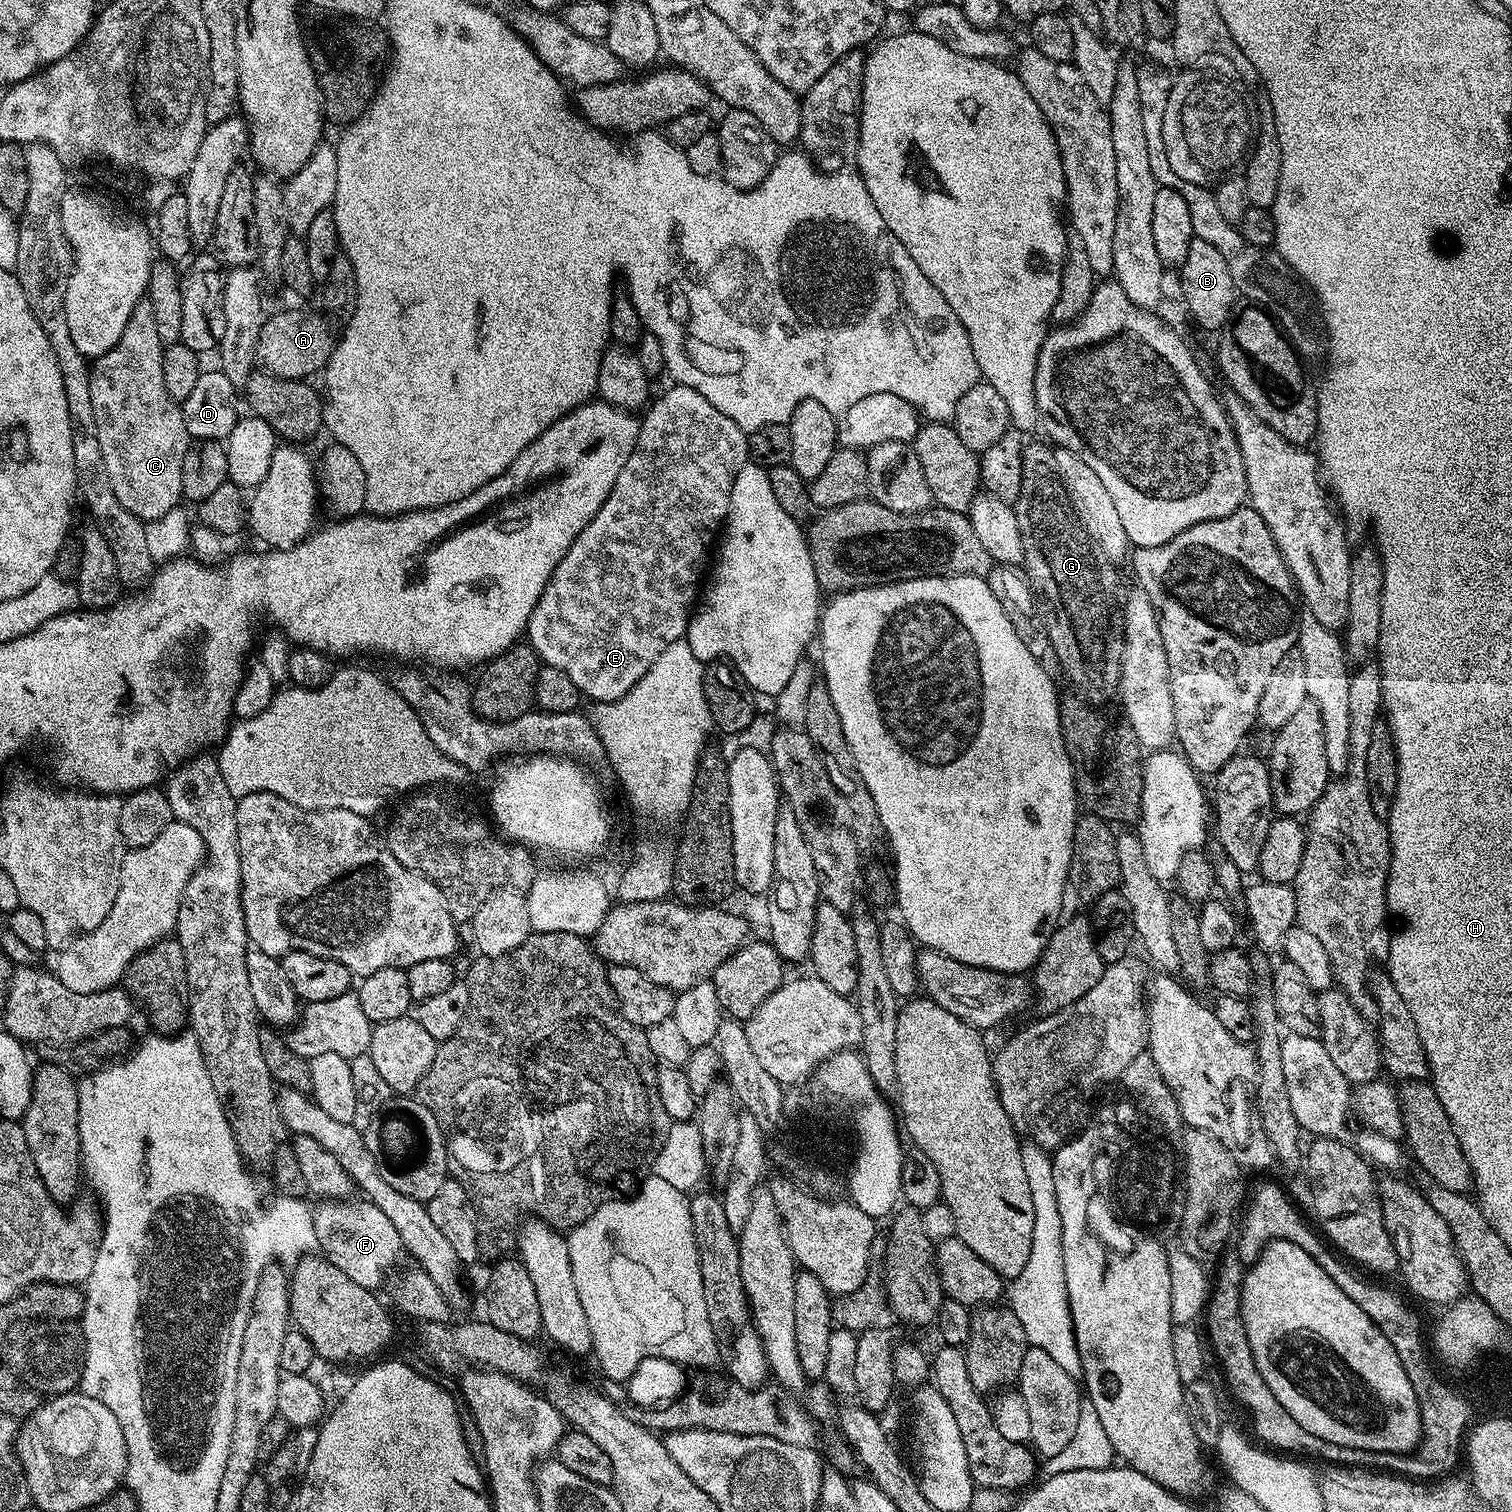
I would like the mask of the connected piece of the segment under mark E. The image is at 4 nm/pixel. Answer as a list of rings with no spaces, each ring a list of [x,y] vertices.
[[[673,386],[669,392],[662,393],[655,400],[656,397],[651,401],[647,411],[643,413],[645,416],[642,416],[640,420],[638,442],[634,446],[630,458],[626,458],[626,466],[622,466],[622,474],[618,474],[618,482],[614,482],[606,502],[602,502],[602,506],[598,510],[598,514],[594,514],[594,518],[584,527],[582,534],[578,534],[578,538],[574,538],[574,542],[570,546],[570,550],[566,550],[562,562],[558,562],[546,590],[542,590],[542,598],[538,598],[538,602],[534,606],[526,633],[527,643],[532,645],[536,655],[547,667],[557,668],[564,671],[565,674],[570,674],[570,679],[574,681],[574,686],[578,686],[581,697],[588,699],[589,696],[592,702],[602,704],[621,700],[644,677],[646,670],[650,670],[650,666],[654,666],[654,662],[662,654],[662,650],[666,650],[666,646],[685,639],[688,622],[694,611],[694,605],[697,603],[698,593],[701,591],[702,581],[706,576],[706,569],[710,564],[708,547],[711,546],[712,539],[714,539],[714,544],[727,518],[735,475],[742,470],[749,459],[746,433],[734,422],[730,422],[730,418],[726,418],[726,414],[722,414],[722,410],[710,406],[710,402],[706,402],[706,398],[702,398],[702,394],[698,394],[698,390]]]

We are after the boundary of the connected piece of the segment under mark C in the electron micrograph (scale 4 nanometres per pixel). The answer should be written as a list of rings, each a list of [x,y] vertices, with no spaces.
[[[145,298],[130,314],[122,338],[90,364],[94,426],[98,426],[98,446],[102,446],[111,490],[126,510],[145,522],[159,519],[181,503],[182,458],[190,447],[183,407],[166,394],[162,382],[165,347],[158,338],[152,301]]]

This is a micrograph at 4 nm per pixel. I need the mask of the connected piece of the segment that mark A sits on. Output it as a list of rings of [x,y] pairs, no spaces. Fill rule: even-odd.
[[[317,312],[271,313],[262,326],[262,334],[258,334],[255,363],[263,371],[287,380],[308,380],[315,372],[323,373],[332,357],[334,335],[329,321]]]

